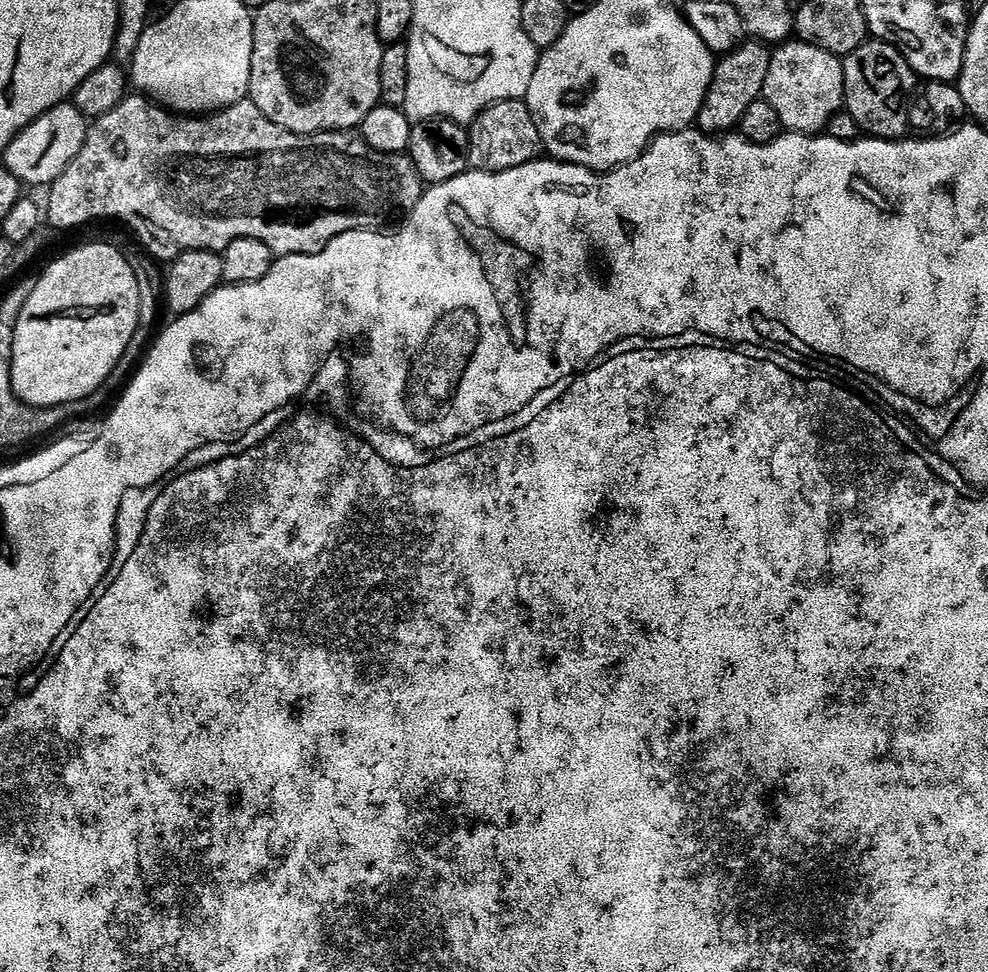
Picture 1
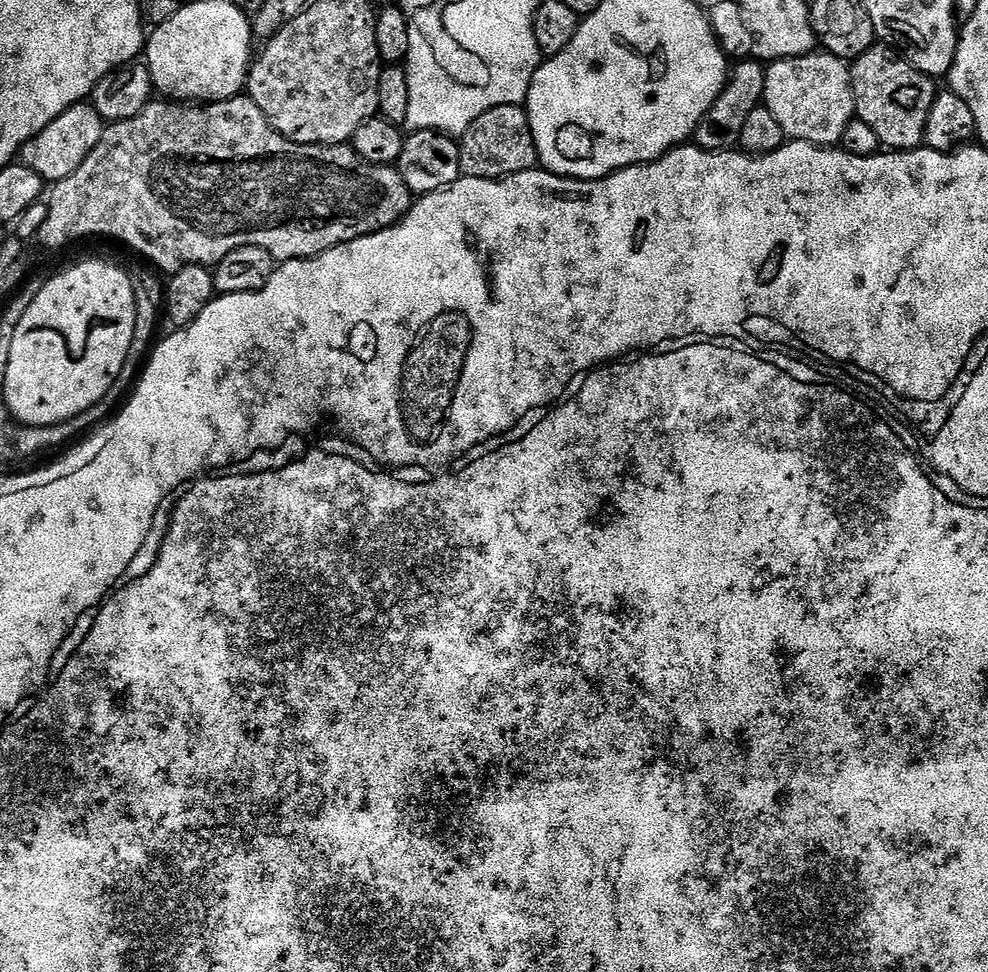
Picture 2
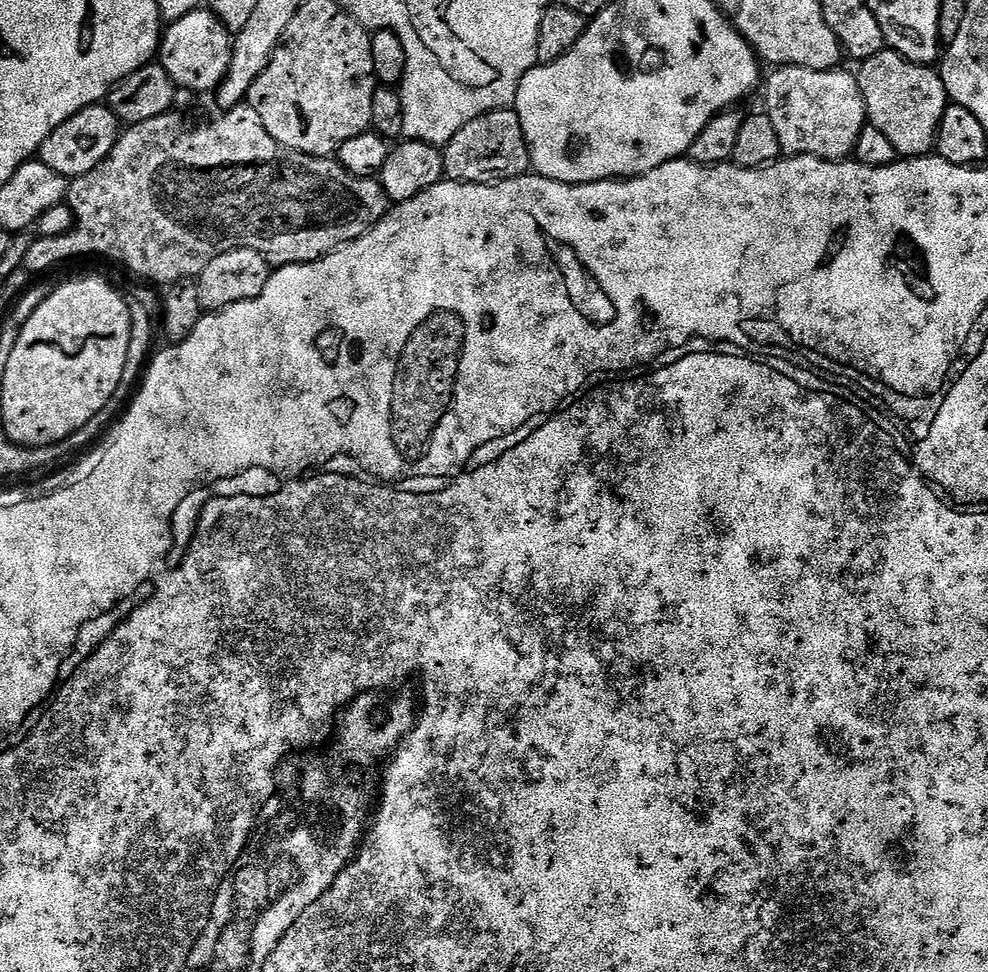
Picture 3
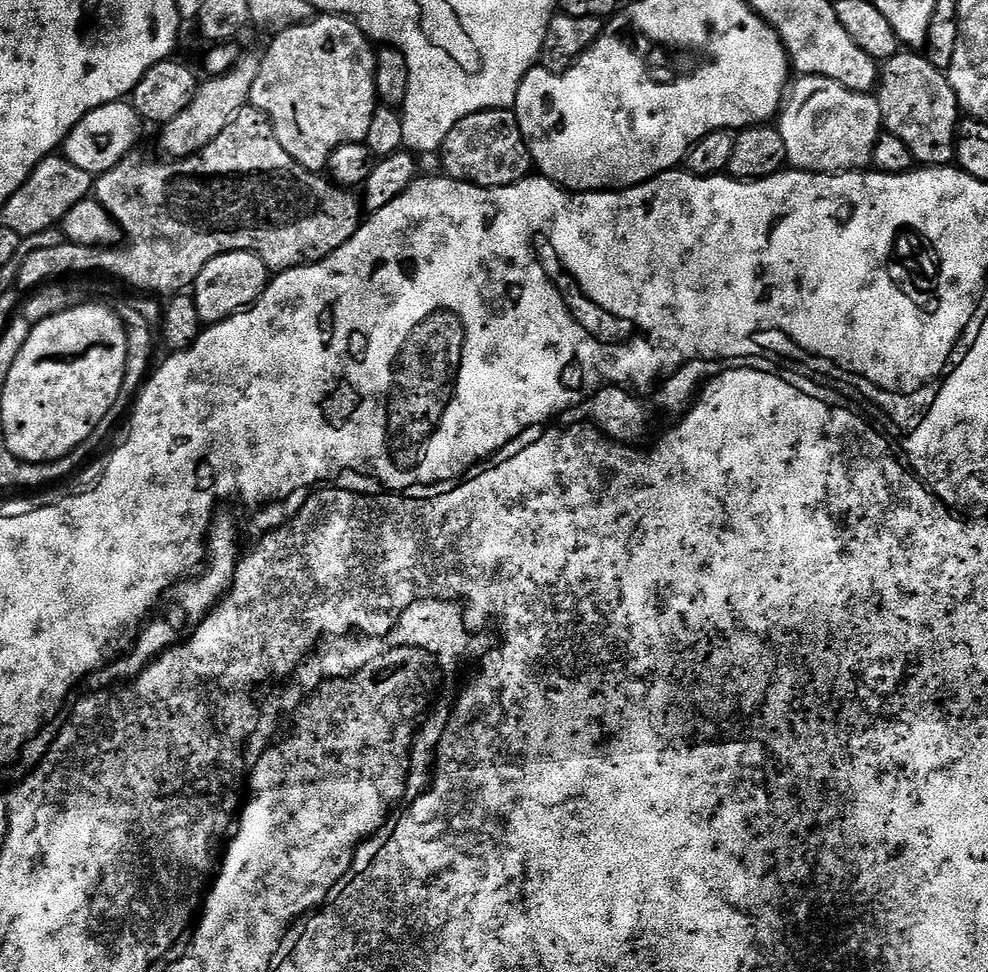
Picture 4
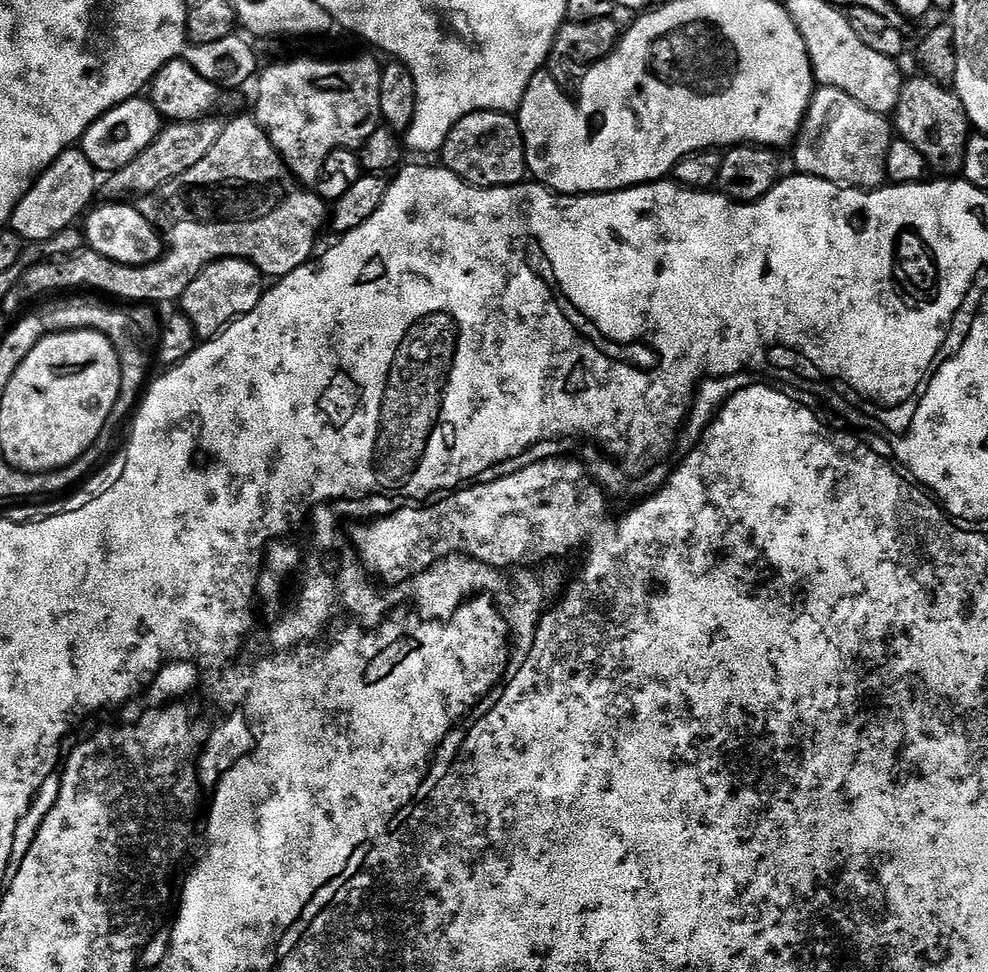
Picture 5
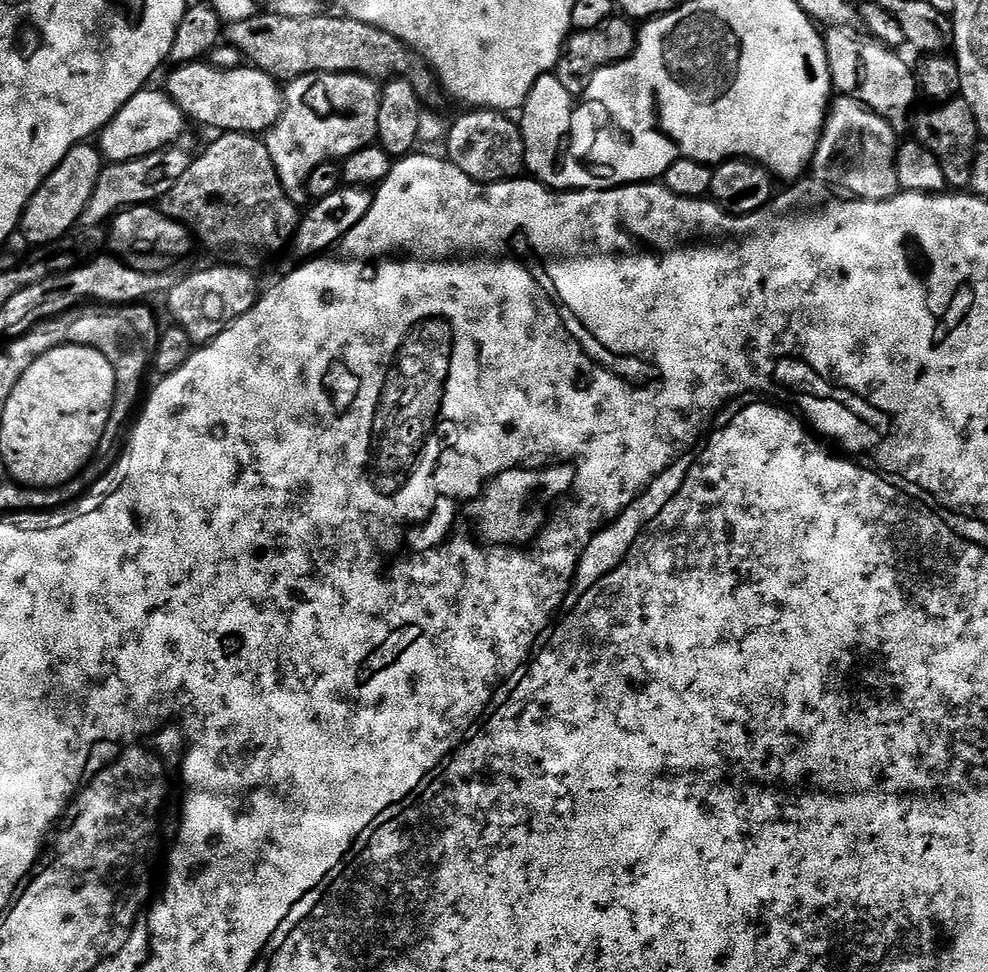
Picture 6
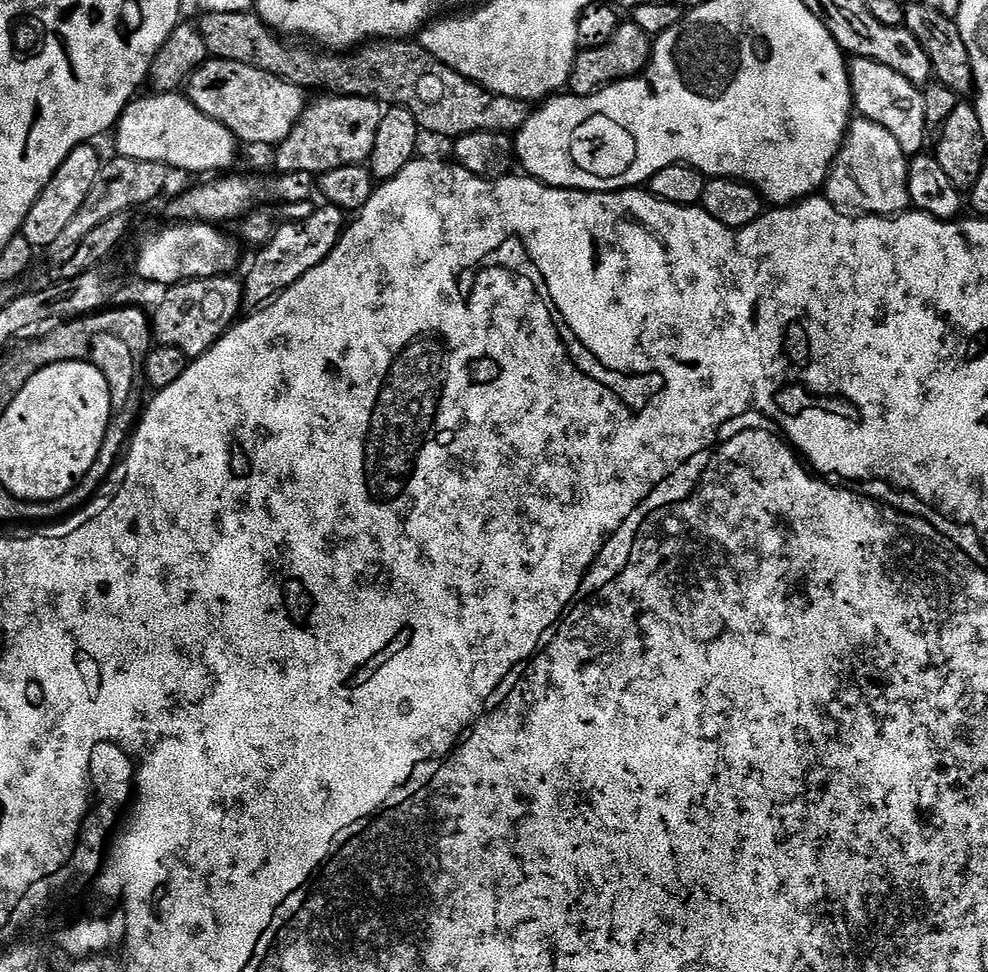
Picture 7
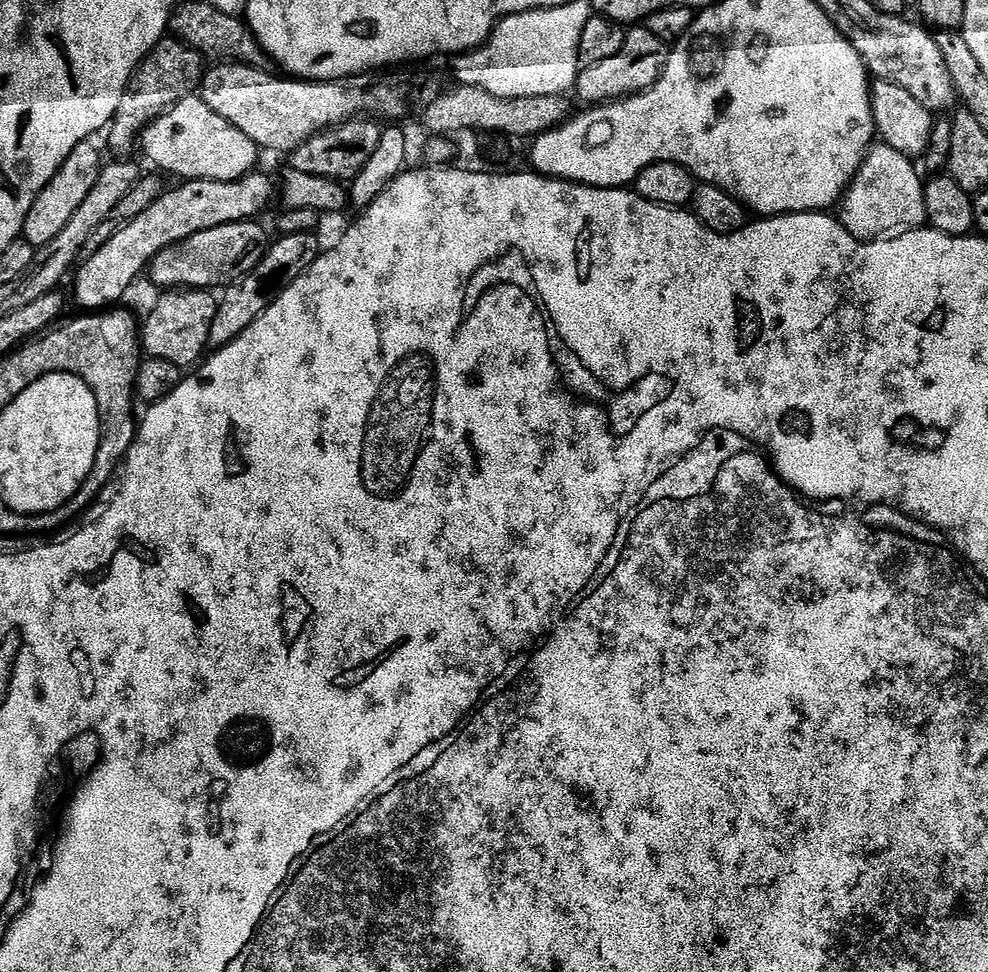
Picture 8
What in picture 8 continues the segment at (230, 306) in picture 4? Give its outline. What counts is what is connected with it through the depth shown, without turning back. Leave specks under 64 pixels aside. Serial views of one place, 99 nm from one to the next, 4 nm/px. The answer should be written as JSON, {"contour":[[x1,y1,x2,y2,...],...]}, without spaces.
{"contour":[[190,288,165,291,157,299,154,312,143,317,143,351,154,358,166,358,166,362,174,362,183,369,187,369,188,364,195,365,209,351,210,326,214,323,217,303,217,297,208,290]]}

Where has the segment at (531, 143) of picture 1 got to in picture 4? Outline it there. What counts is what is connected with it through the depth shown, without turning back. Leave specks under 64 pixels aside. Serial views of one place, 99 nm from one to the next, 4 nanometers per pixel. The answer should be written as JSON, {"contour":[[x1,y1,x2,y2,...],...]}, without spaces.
{"contour":[[495,108,470,118,462,118,440,147,438,159,443,175,451,180,461,180,479,188,501,188,527,180,534,165,528,144,524,141,522,130,516,121,515,111,506,108]]}

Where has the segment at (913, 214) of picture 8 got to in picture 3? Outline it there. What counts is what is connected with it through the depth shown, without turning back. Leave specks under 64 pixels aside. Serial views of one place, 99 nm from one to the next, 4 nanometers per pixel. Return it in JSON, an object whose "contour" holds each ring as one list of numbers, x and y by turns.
{"contour":[[780,66,772,77,767,77,762,93,768,99,766,111,774,130,778,133,780,151,785,157,817,156,823,160,847,160,855,153,856,143,862,130,868,124,868,111,862,98,859,79,845,70,810,70,809,68,789,68]]}

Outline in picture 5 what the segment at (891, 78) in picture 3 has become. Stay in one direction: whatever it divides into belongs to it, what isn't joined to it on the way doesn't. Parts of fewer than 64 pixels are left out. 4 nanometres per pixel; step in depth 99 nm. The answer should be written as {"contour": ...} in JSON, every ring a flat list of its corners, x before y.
{"contour":[[916,74,913,80,912,77,905,79,894,113,894,128,899,139,910,142,910,146,921,151,929,165,940,171,937,173,948,178,963,173,970,125,960,98,951,87,923,74]]}

